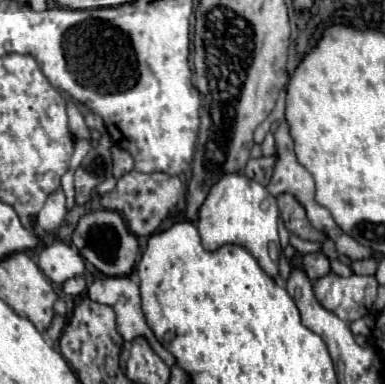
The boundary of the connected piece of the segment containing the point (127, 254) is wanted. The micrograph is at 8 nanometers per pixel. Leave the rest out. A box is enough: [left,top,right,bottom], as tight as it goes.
[73,210,139,276]

